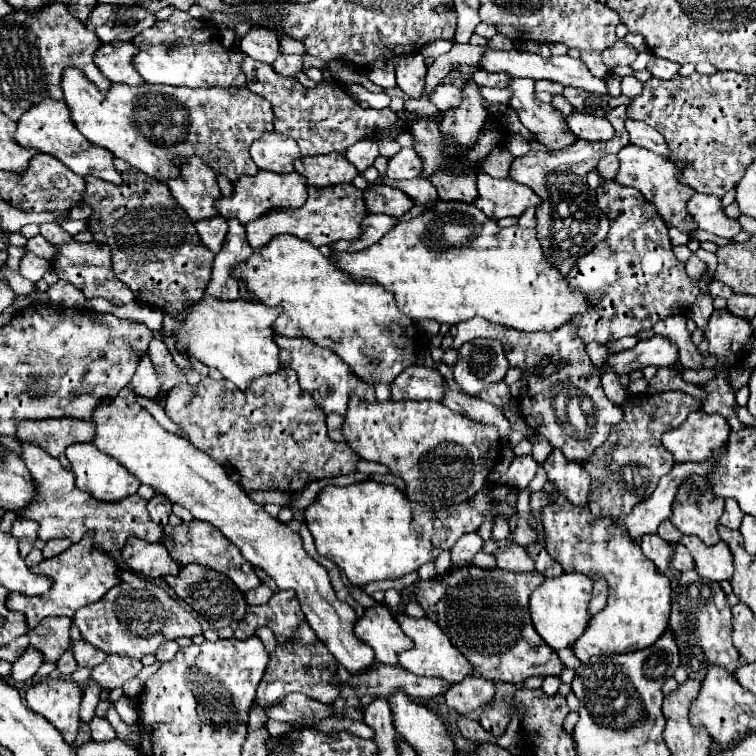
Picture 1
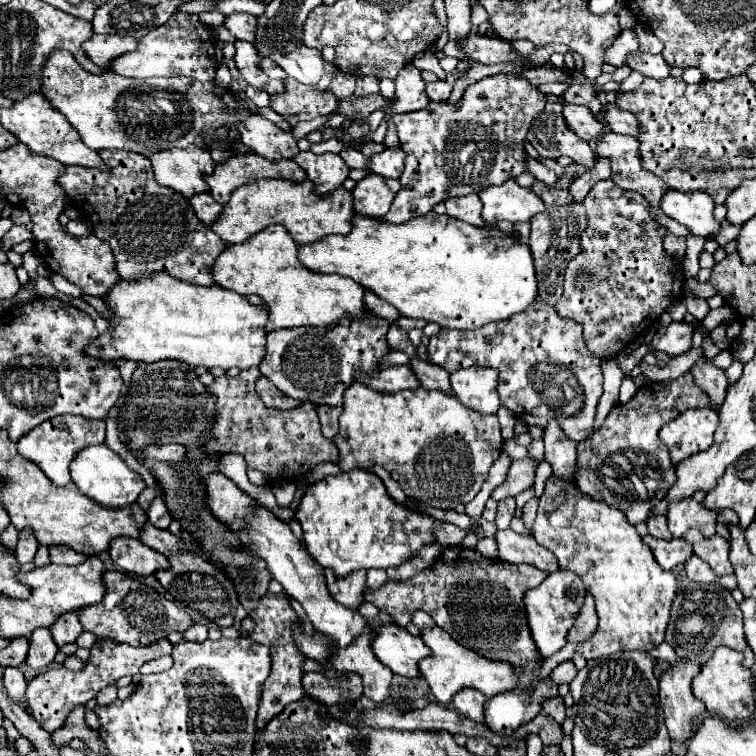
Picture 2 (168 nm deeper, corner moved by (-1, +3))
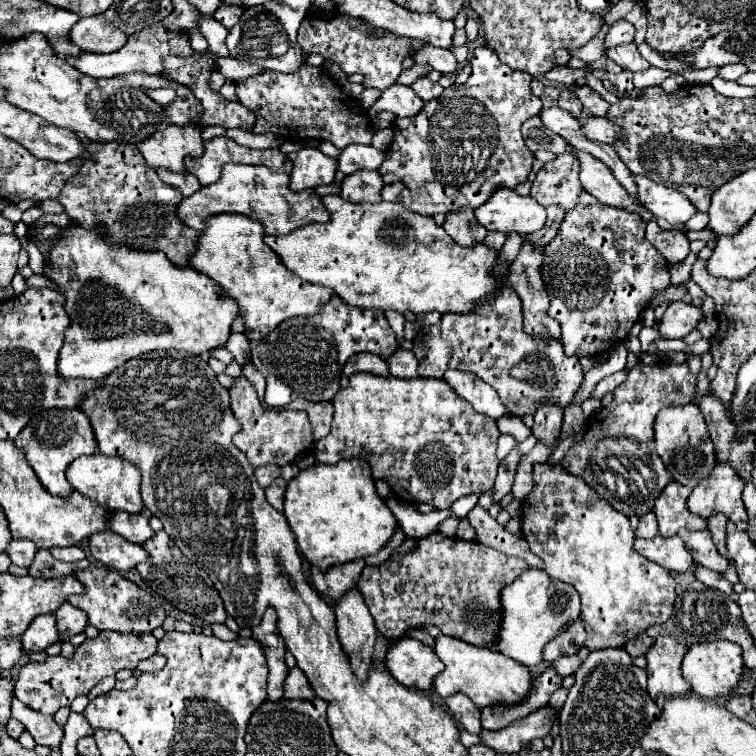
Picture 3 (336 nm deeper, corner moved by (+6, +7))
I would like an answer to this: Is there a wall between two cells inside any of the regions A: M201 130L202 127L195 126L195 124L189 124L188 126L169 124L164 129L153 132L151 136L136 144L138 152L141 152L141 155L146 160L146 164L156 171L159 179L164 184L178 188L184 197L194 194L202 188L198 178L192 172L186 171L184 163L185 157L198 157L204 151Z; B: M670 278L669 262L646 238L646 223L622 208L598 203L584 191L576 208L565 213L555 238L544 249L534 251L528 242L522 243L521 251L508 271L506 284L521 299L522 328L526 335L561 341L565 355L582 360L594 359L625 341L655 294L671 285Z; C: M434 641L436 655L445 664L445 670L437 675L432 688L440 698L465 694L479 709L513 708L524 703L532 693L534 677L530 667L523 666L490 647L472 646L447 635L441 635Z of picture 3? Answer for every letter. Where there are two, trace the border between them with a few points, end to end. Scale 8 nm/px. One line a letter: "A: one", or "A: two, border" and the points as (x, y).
A: two, border (155, 170), (158, 167), (165, 167), (172, 171), (185, 171)
B: two, border (541, 250), (540, 276), (549, 301), (546, 312), (559, 324), (560, 340)
C: one

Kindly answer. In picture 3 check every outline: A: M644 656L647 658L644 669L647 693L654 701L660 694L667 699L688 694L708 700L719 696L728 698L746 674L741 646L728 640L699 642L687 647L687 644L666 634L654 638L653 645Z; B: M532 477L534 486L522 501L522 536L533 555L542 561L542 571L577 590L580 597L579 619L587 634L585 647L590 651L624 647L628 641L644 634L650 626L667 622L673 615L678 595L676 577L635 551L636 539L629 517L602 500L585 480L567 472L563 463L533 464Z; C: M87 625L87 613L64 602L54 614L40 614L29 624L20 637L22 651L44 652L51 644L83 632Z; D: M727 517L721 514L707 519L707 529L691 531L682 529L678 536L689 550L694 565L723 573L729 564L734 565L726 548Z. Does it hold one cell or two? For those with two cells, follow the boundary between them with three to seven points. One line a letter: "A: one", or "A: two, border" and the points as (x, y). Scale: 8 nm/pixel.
A: two, border (688, 647), (680, 661), (680, 670), (682, 676), (689, 684), (691, 693)
B: one
C: two, border (55, 613), (55, 625), (60, 640)
D: two, border (707, 529), (717, 550), (729, 563)

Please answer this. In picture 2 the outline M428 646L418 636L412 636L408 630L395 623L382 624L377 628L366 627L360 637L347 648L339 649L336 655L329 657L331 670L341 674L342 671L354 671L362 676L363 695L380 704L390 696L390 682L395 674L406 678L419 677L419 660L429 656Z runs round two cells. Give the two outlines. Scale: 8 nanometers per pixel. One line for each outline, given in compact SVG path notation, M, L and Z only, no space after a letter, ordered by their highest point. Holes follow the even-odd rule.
M395 623L382 624L377 628L372 626L373 638L371 640L372 650L376 659L380 660L385 667L390 668L393 674L406 678L416 679L419 677L419 660L429 656L428 646L418 636L412 636L408 630L398 627Z
M372 626L366 627L360 637L349 644L347 648L339 649L336 655L329 657L331 670L341 674L342 671L354 671L362 676L363 695L380 704L390 696L392 673L376 659L372 650Z

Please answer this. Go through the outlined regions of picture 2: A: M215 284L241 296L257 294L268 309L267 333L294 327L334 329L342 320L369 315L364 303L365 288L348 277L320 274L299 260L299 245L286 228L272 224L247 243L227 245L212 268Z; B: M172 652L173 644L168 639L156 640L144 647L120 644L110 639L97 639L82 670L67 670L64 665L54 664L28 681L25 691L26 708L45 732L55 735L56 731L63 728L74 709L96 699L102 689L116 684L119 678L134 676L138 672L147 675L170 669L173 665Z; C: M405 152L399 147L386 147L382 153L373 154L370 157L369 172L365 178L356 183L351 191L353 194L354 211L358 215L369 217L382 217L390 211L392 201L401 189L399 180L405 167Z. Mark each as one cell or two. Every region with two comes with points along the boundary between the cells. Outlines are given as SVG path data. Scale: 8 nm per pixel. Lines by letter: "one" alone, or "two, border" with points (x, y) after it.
A: one
B: two, border (170, 655), (164, 654), (146, 661), (139, 668), (139, 671)
C: two, border (369, 172), (384, 176), (398, 179)

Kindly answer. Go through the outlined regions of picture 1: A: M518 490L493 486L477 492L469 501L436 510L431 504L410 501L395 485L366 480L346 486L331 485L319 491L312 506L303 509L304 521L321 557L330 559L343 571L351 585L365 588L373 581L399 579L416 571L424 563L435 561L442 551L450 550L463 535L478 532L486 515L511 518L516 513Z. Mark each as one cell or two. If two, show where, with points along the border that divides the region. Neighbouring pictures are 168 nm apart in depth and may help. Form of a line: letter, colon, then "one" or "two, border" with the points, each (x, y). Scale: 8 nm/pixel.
A: one

